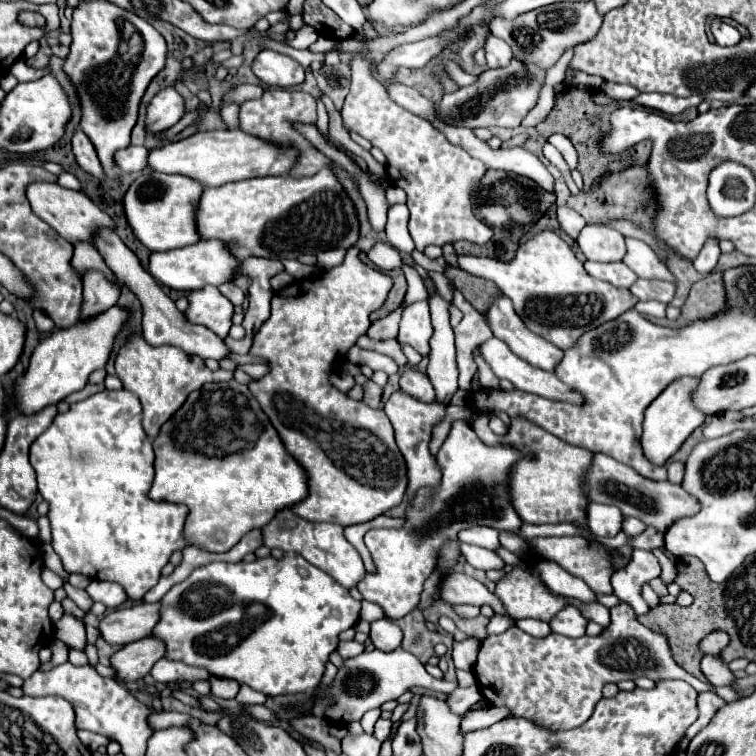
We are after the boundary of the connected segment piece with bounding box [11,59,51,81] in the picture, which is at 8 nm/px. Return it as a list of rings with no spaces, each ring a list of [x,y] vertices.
[[[23,59],[17,61],[17,65],[11,67],[11,73],[17,77],[17,81],[33,81],[33,79],[39,79],[43,75],[47,75],[51,69],[49,67],[43,67],[43,69],[35,69],[35,67],[29,67],[25,65]]]

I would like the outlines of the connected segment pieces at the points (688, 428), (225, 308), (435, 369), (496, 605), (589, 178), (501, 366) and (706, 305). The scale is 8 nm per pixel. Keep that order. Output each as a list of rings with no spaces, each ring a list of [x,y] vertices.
[[[681,377],[673,383],[669,383],[663,393],[647,407],[645,411],[645,421],[643,421],[643,435],[641,435],[641,445],[647,455],[647,459],[655,465],[663,465],[681,445],[683,441],[705,423],[705,413],[701,413],[693,405],[693,389],[697,389],[699,377]]]
[[[203,287],[197,291],[191,291],[187,295],[189,307],[185,311],[185,317],[193,325],[205,325],[213,333],[217,333],[221,339],[227,337],[233,317],[233,305],[227,297],[219,293],[217,287]]]
[[[437,293],[429,297],[431,319],[433,319],[433,337],[431,337],[431,355],[427,365],[427,377],[435,389],[435,399],[443,405],[449,405],[451,397],[457,391],[457,363],[455,363],[455,339],[449,325],[449,303]]]
[[[449,573],[449,577],[445,577],[445,581],[439,581],[437,595],[441,601],[453,603],[453,605],[457,605],[457,603],[469,603],[469,605],[487,603],[493,607],[495,613],[507,615],[501,601],[493,593],[489,593],[483,583],[479,583],[477,579],[473,579],[465,573]]]
[[[569,87],[567,91],[563,91],[561,95],[555,97],[555,107],[547,115],[547,119],[537,125],[537,131],[541,135],[563,133],[565,137],[571,139],[571,143],[575,145],[575,149],[579,153],[579,169],[583,171],[583,181],[587,185],[591,185],[613,161],[613,157],[605,157],[599,153],[599,139],[601,139],[601,135],[605,135],[609,131],[609,115],[613,109],[615,109],[615,103],[597,105],[593,101],[591,91],[581,91],[581,89]]]
[[[497,337],[485,341],[483,345],[479,345],[481,349],[481,355],[483,359],[491,365],[493,373],[501,379],[509,379],[517,389],[521,391],[527,391],[527,393],[535,393],[535,395],[541,395],[545,399],[551,399],[551,401],[565,401],[565,403],[575,403],[575,405],[583,405],[583,397],[581,393],[569,389],[569,385],[565,385],[555,373],[549,373],[549,371],[541,371],[539,367],[533,367],[529,365],[527,361],[523,361],[521,357],[517,357],[505,343],[501,343]]]
[[[713,271],[691,287],[689,301],[685,303],[681,317],[677,321],[667,321],[667,319],[663,319],[663,321],[651,319],[651,321],[665,325],[665,327],[683,327],[695,319],[709,317],[723,309],[725,309],[725,289],[723,289],[723,281],[721,281],[721,273]]]

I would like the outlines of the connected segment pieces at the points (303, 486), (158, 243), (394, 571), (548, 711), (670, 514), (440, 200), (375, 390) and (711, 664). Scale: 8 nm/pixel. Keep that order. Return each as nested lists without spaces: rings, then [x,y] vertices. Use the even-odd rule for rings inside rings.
[[[237,381],[207,383],[191,393],[183,407],[163,425],[159,437],[153,441],[153,449],[157,471],[149,497],[187,505],[189,517],[185,523],[185,537],[189,545],[197,545],[205,551],[229,551],[243,535],[261,529],[277,511],[301,503],[309,493],[305,469],[287,453],[279,433],[273,429],[249,387]]]
[[[153,171],[141,173],[123,197],[125,215],[137,239],[151,251],[171,251],[197,243],[201,237],[197,233],[195,211],[203,189],[199,181],[189,181],[189,177]]]
[[[455,421],[447,441],[443,443],[441,451],[437,453],[437,463],[441,467],[441,485],[437,489],[433,489],[433,487],[417,489],[417,493],[413,495],[413,501],[407,503],[405,523],[399,529],[373,529],[365,535],[365,545],[375,563],[375,573],[367,573],[365,579],[361,579],[361,583],[357,583],[357,589],[361,591],[363,599],[379,603],[385,611],[385,617],[401,619],[417,607],[419,595],[423,591],[423,583],[433,573],[433,565],[435,565],[433,553],[437,553],[437,549],[441,549],[441,545],[445,545],[445,541],[449,541],[449,537],[457,537],[457,533],[461,529],[469,529],[475,525],[485,525],[485,527],[517,533],[517,529],[521,529],[523,521],[521,521],[521,517],[517,517],[517,511],[511,505],[509,473],[511,473],[511,467],[523,455],[525,453],[519,451],[517,447],[485,445],[475,435],[475,431],[471,429],[471,425],[467,421]]]
[[[629,603],[611,607],[611,623],[597,637],[569,639],[549,633],[543,639],[531,637],[517,627],[483,641],[479,659],[473,667],[477,683],[489,705],[509,707],[513,717],[531,719],[549,729],[573,729],[591,717],[605,683],[649,677],[653,681],[681,679],[695,691],[715,691],[697,677],[681,669],[671,657],[667,635],[657,633],[637,621]]]
[[[603,453],[595,455],[595,461],[589,469],[587,493],[589,493],[591,501],[615,505],[621,509],[621,513],[625,517],[637,517],[647,527],[655,527],[661,533],[665,533],[669,529],[669,525],[673,525],[673,521],[679,521],[681,517],[691,517],[699,509],[699,501],[691,493],[685,493],[685,489],[681,485],[639,477],[635,473],[635,469],[631,469],[629,465],[623,465]]]
[[[365,57],[351,61],[351,89],[345,97],[341,117],[345,129],[355,131],[385,153],[389,183],[399,185],[407,193],[407,207],[411,213],[409,233],[415,247],[423,252],[427,245],[445,245],[459,239],[487,243],[493,229],[473,213],[475,193],[481,191],[481,177],[487,171],[485,165],[465,153],[465,149],[449,143],[429,121],[397,105],[375,79],[371,67],[373,63]]]
[[[371,379],[363,385],[363,401],[369,405],[369,407],[383,407],[381,405],[381,393],[383,393],[383,389],[381,387],[377,387],[377,383],[373,383]]]
[[[705,655],[701,661],[701,671],[705,673],[705,677],[715,685],[731,685],[735,681],[733,671],[715,655]]]

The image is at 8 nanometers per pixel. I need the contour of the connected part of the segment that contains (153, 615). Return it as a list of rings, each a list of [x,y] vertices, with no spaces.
[[[139,603],[129,609],[117,609],[101,619],[101,635],[113,645],[127,645],[153,633],[159,621],[161,603]]]

